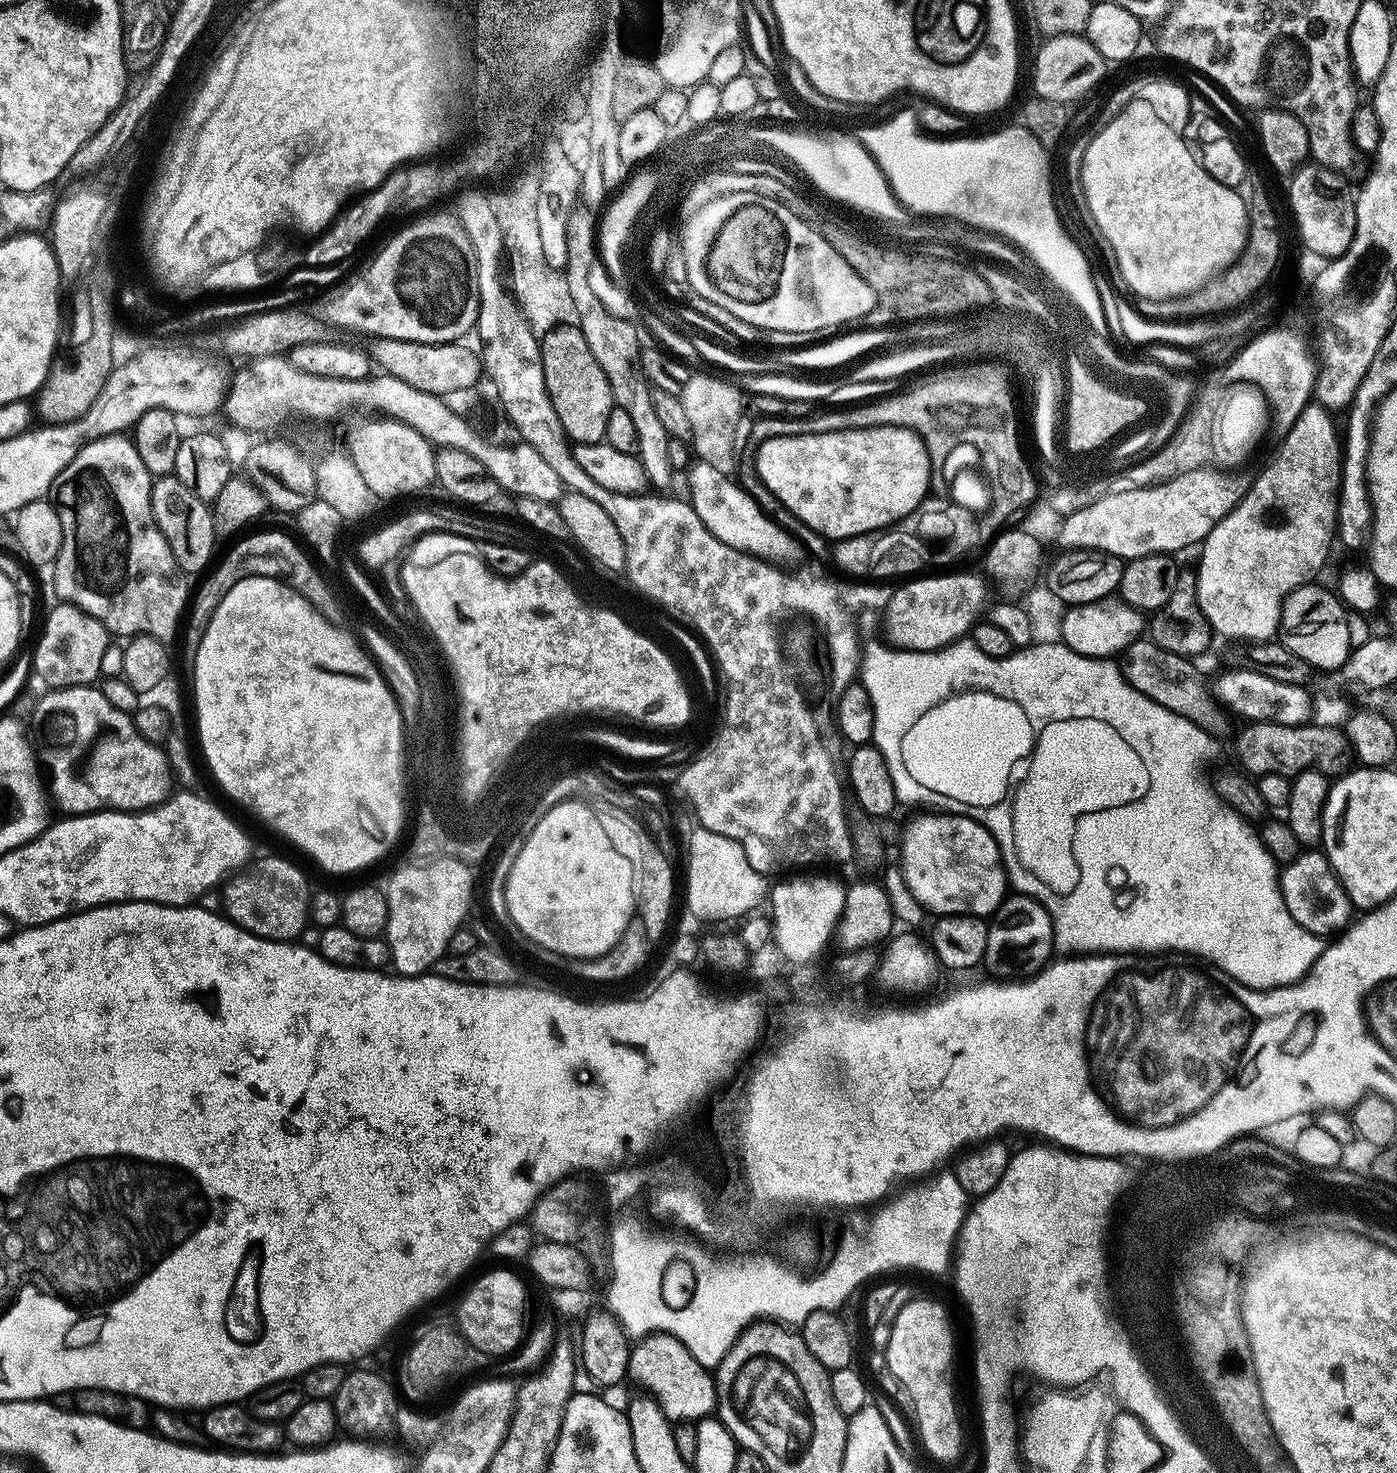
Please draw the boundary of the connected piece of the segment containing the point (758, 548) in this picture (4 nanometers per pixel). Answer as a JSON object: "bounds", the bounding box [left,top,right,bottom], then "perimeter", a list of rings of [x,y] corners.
{"bounds":[687,462,794,558],"perimeter":[[[696,462],[687,469],[688,493],[693,510],[702,518],[702,526],[718,538],[718,542],[726,542],[728,546],[734,546],[736,550],[751,552],[752,555],[761,558],[776,558],[794,544],[793,537],[784,528],[780,528],[761,510],[755,498],[746,489],[741,488],[735,479],[724,473],[723,467],[715,464]]]}

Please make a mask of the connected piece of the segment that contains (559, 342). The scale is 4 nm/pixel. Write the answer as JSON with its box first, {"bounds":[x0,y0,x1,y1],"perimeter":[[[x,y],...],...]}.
{"bounds":[540,323,614,444],"perimeter":[[[563,323],[549,329],[540,340],[540,353],[548,397],[554,406],[554,414],[558,414],[558,422],[562,422],[565,437],[572,444],[601,443],[606,434],[606,422],[610,418],[610,410],[614,407],[614,401],[610,382],[606,382],[606,374],[602,371],[602,366],[598,366],[598,358],[594,358],[586,338],[582,338],[582,330],[579,326]]]}

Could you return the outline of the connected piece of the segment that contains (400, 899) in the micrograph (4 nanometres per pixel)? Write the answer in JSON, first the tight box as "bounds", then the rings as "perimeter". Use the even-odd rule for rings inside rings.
{"bounds":[386,858,473,976],"perimeter":[[[437,858],[431,862],[412,862],[409,868],[400,868],[388,880],[388,888],[386,887],[386,895],[388,898],[388,926],[386,929],[386,939],[388,942],[388,950],[390,953],[390,964],[401,976],[422,976],[429,970],[435,969],[437,962],[448,952],[448,943],[450,938],[465,923],[464,920],[468,916],[468,907],[472,904],[472,872],[473,870],[467,863],[453,858]]]}

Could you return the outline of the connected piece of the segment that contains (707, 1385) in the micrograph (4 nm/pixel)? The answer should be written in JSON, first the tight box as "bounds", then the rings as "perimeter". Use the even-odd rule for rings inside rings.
{"bounds":[628,1332,716,1422],"perimeter":[[[656,1332],[631,1345],[628,1369],[662,1406],[666,1418],[673,1422],[699,1422],[713,1415],[716,1403],[716,1382],[713,1373],[676,1337]]]}

